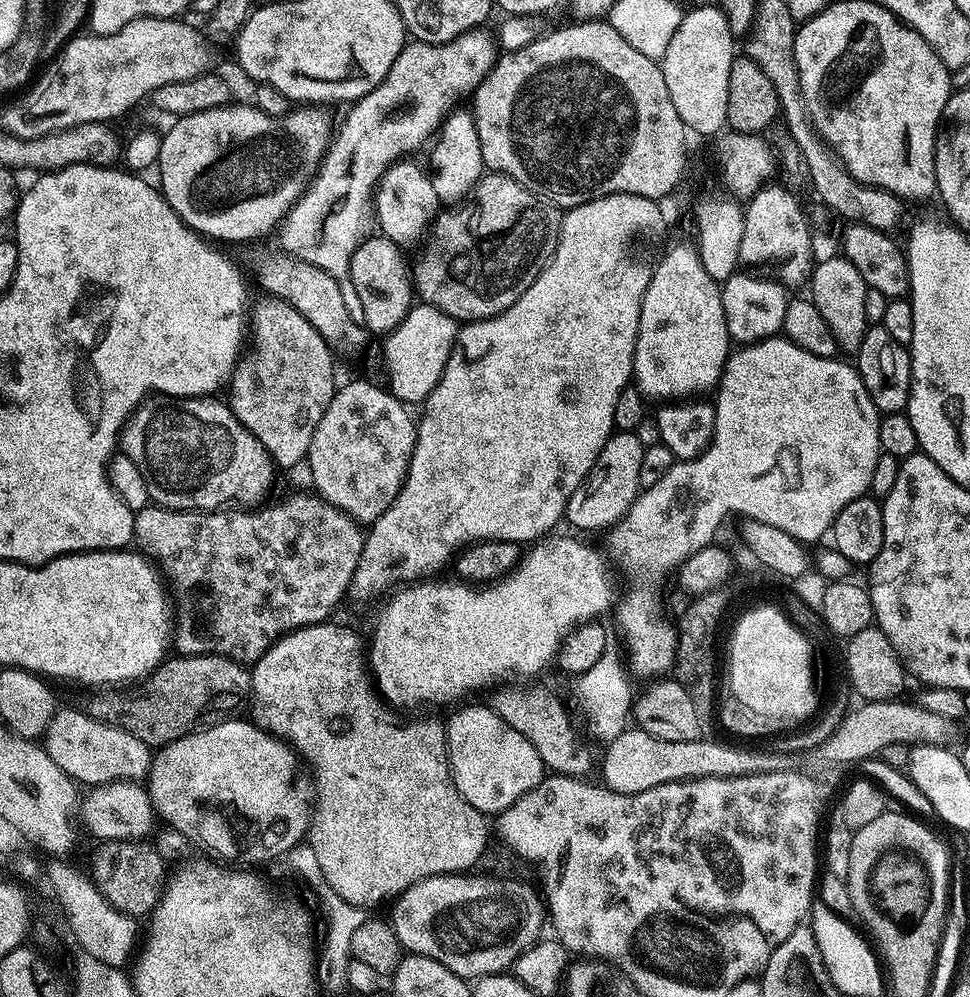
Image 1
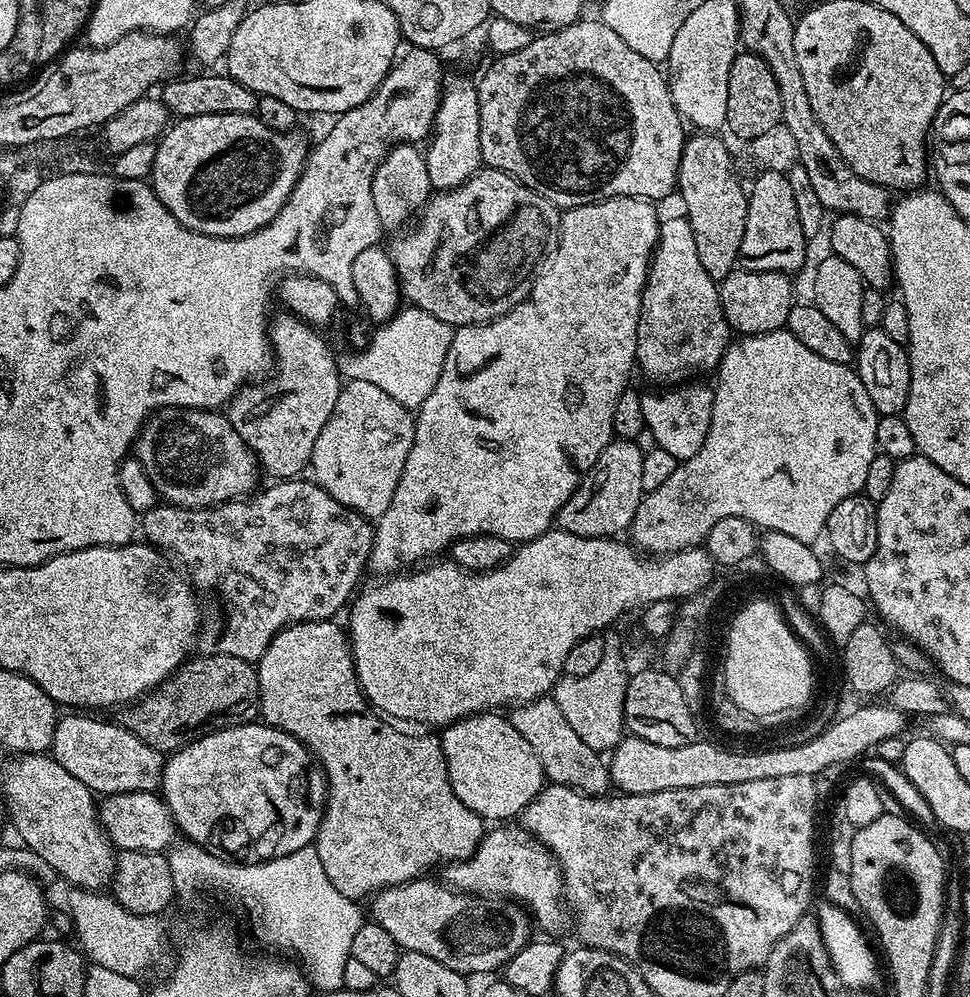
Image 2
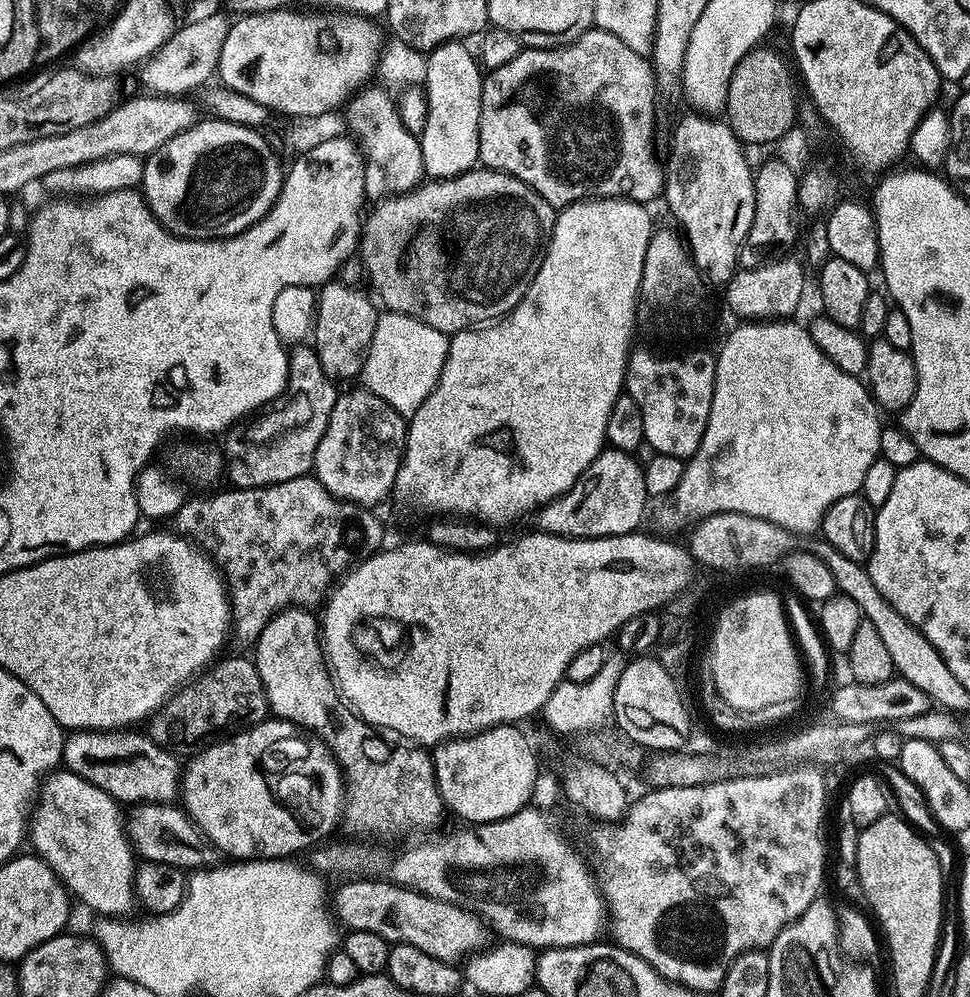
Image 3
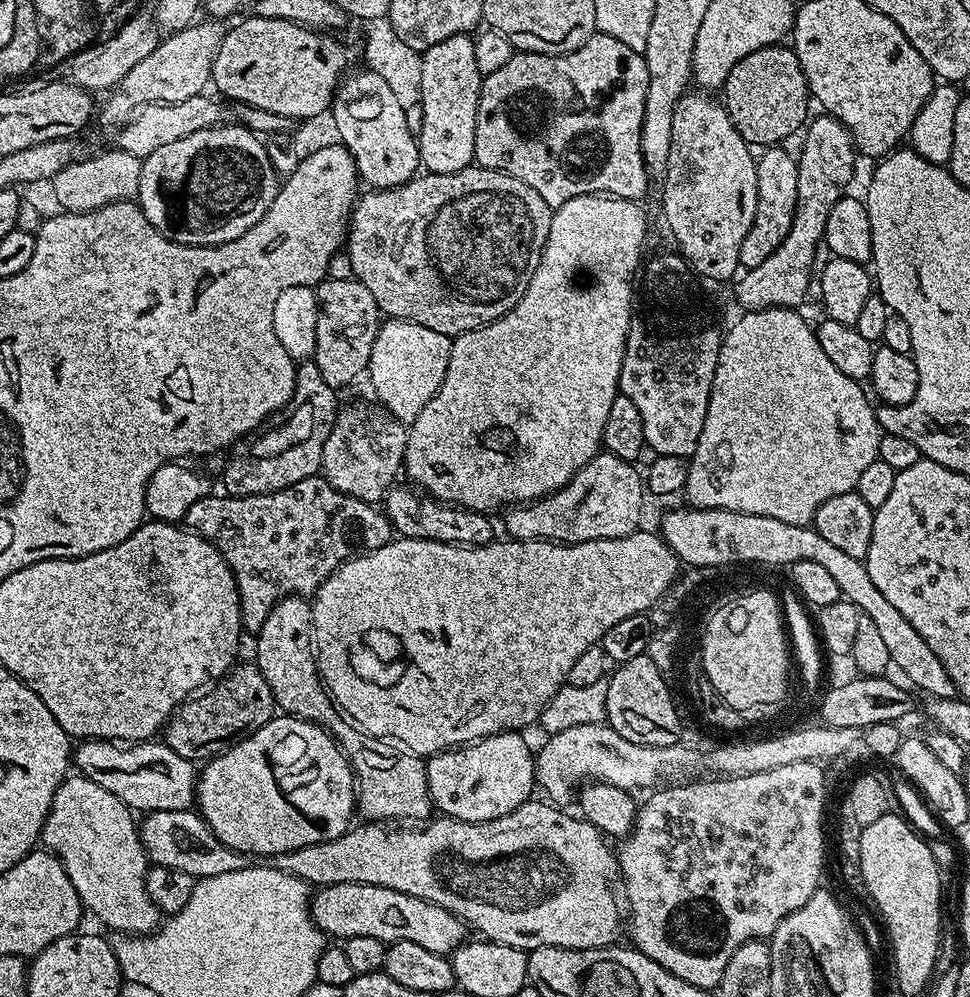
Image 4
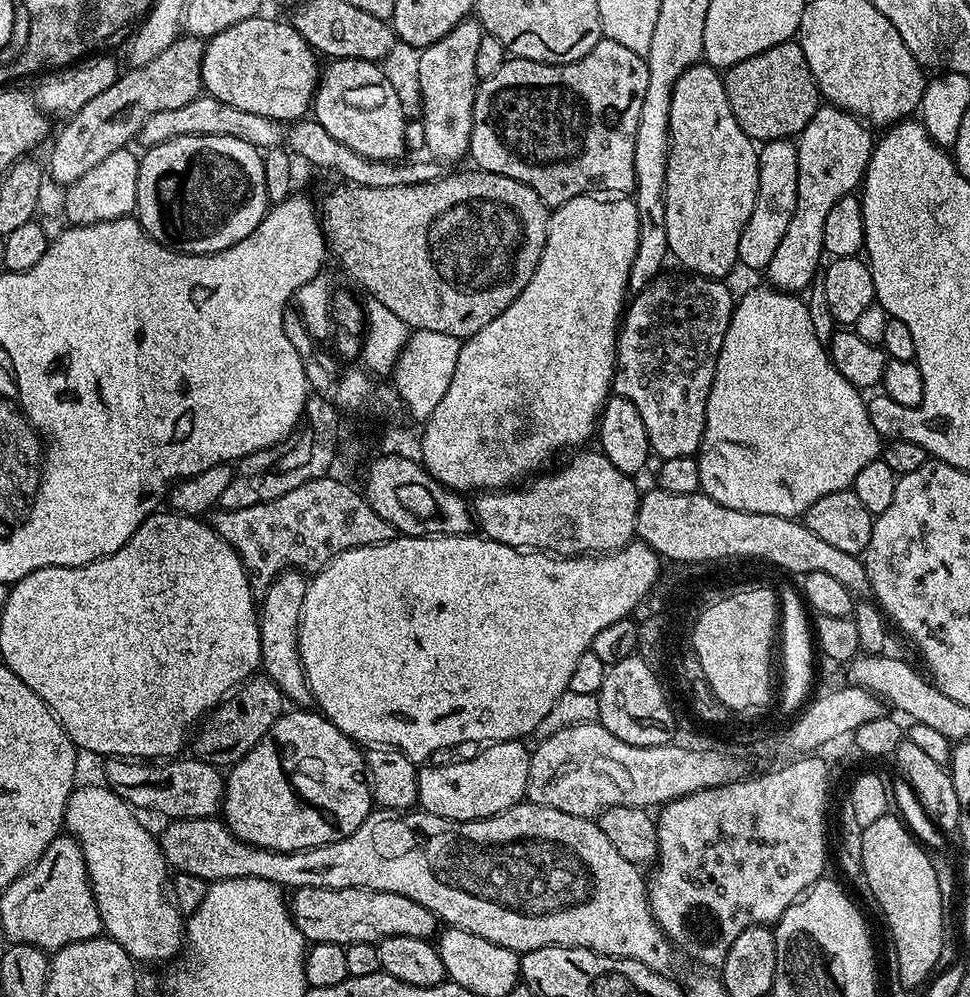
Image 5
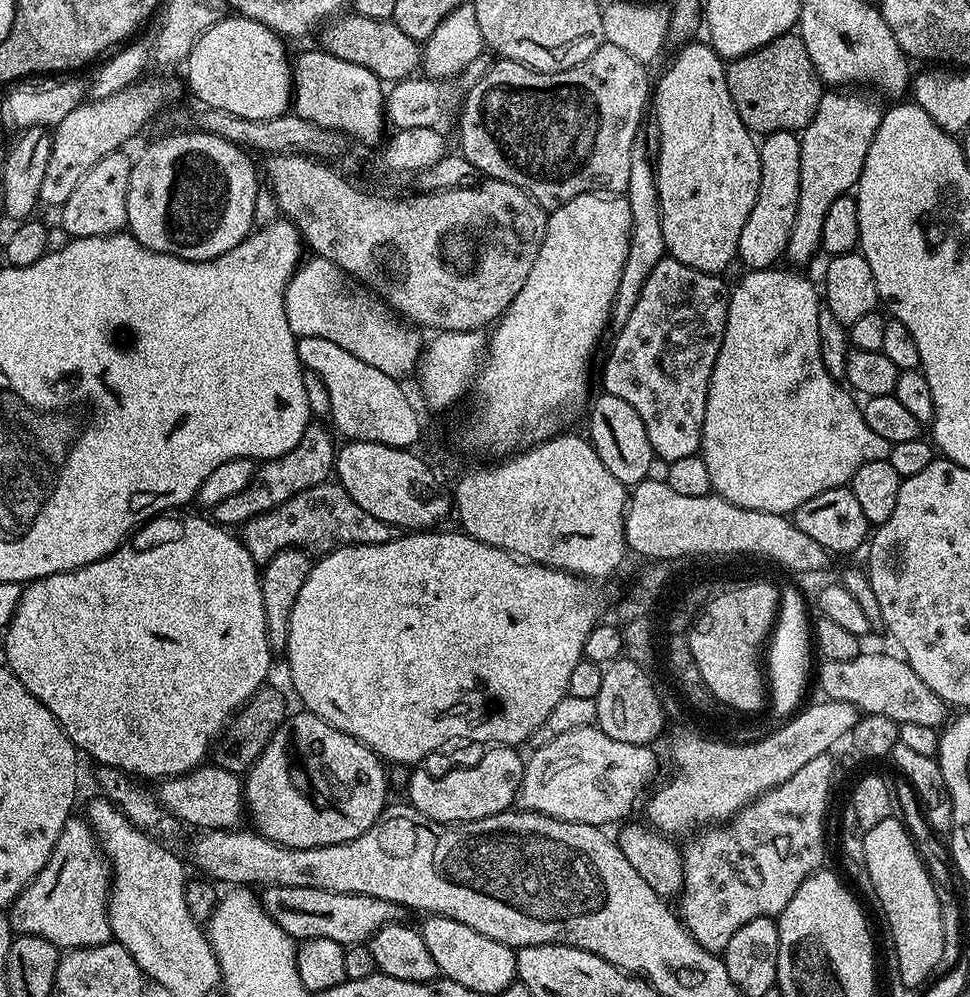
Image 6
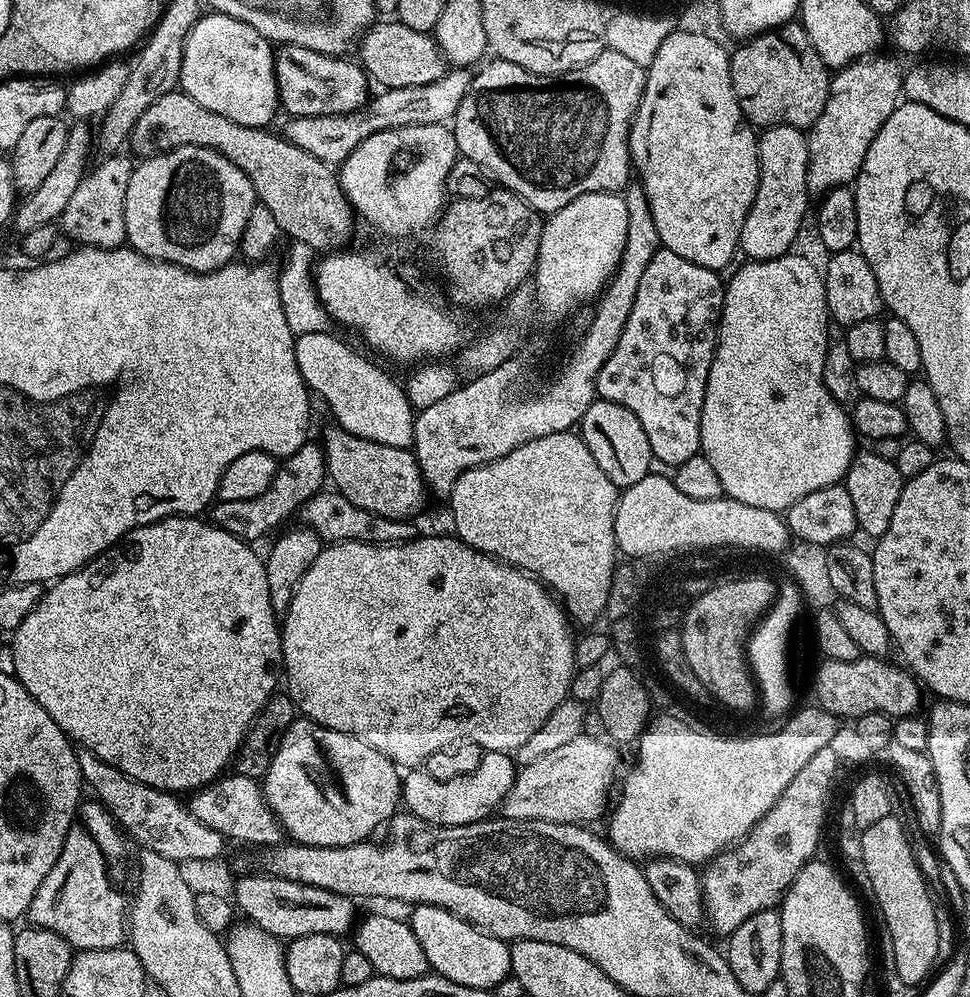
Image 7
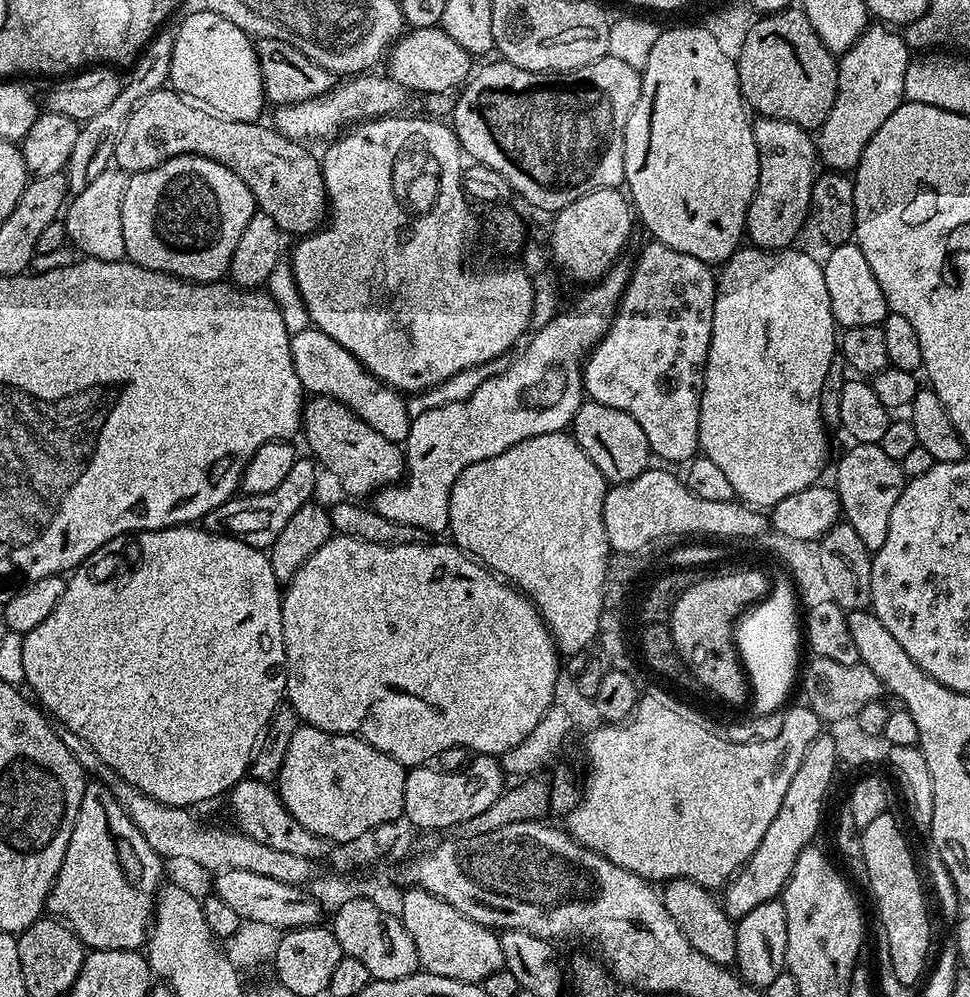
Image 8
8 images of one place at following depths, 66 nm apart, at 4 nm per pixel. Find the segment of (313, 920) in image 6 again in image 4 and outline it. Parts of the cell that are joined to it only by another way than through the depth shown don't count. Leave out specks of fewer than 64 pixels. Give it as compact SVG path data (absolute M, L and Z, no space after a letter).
M329 884L321 887L317 892L320 893L318 893L317 896L315 893L314 896L314 919L329 937L340 936L339 939L341 941L358 938L359 936L362 938L378 938L379 940L383 940L387 945L397 944L403 940L406 942L418 942L418 946L423 946L425 950L434 950L434 954L438 954L439 956L448 956L455 952L461 944L465 943L466 935L464 936L464 932L466 933L466 925L464 921L460 920L459 917L455 916L450 910L446 910L434 902L426 902L422 898L414 898L410 894L402 894L402 890L390 890L386 886L374 886L373 884Z

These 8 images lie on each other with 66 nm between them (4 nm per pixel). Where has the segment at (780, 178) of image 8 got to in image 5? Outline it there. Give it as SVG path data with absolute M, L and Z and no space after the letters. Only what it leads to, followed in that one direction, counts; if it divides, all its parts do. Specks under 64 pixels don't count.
M791 139L770 140L759 149L760 169L758 170L758 194L754 202L754 210L742 230L742 238L738 238L737 261L748 268L767 269L770 258L778 251L786 229L790 227L790 218L794 218L794 202L798 202L798 154L796 145Z

